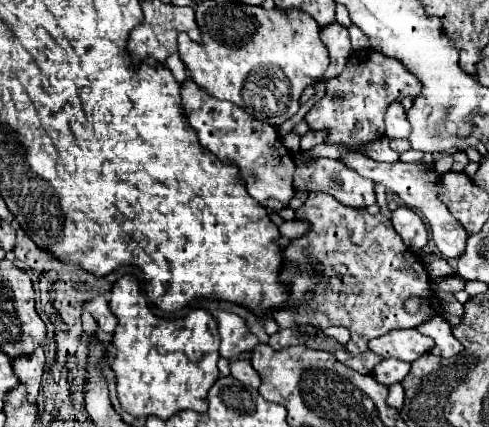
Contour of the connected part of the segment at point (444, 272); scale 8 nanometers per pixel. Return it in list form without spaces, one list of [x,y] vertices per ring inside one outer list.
[[[427,253],[423,257],[423,262],[428,265],[426,268],[432,278],[455,275],[456,270],[452,268],[445,259],[433,253]]]

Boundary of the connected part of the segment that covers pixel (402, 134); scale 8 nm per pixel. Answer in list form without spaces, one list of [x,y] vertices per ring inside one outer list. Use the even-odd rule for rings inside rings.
[[[393,103],[385,115],[385,135],[389,139],[407,139],[411,133],[411,125],[403,111],[401,103]]]

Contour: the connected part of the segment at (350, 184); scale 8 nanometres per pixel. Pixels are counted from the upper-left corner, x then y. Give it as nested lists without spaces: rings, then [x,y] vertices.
[[[315,159],[295,169],[295,191],[321,191],[353,209],[375,205],[375,183],[347,169],[337,159]]]

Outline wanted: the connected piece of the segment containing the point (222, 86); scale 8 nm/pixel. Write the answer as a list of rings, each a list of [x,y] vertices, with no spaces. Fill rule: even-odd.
[[[203,1],[195,7],[195,19],[201,31],[201,43],[191,41],[185,33],[179,35],[179,55],[189,69],[193,81],[207,89],[213,97],[231,101],[243,107],[251,117],[279,127],[283,121],[291,119],[299,111],[299,95],[321,77],[329,65],[329,55],[319,39],[321,27],[309,13],[281,13],[281,9],[265,9],[257,5],[237,5],[237,3],[215,3]]]

